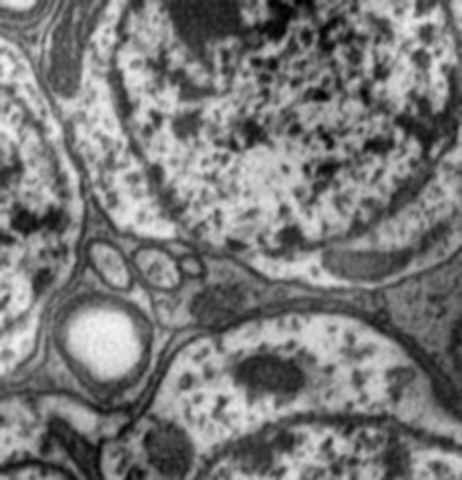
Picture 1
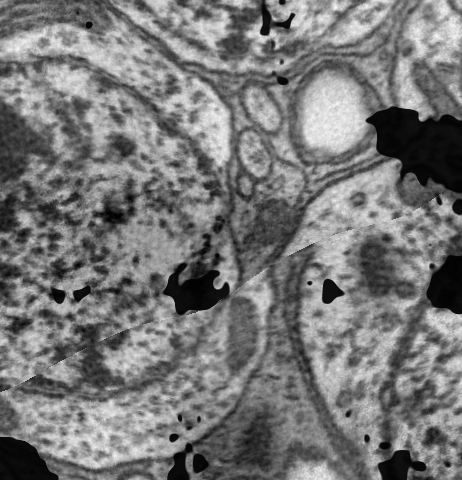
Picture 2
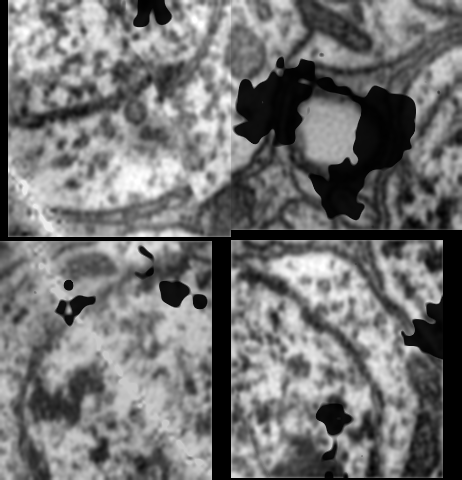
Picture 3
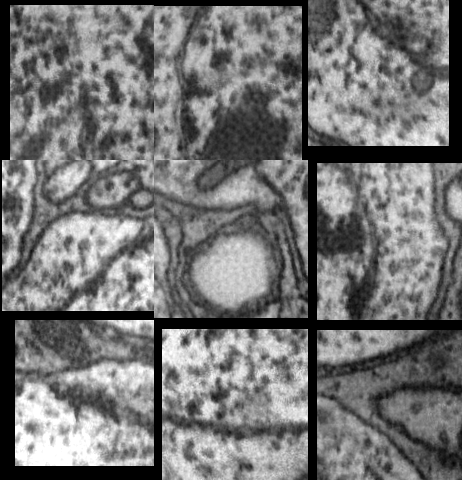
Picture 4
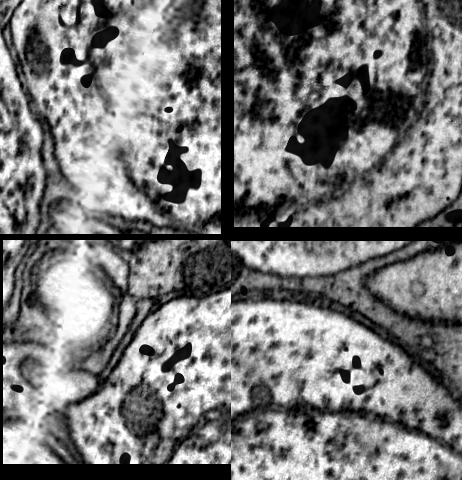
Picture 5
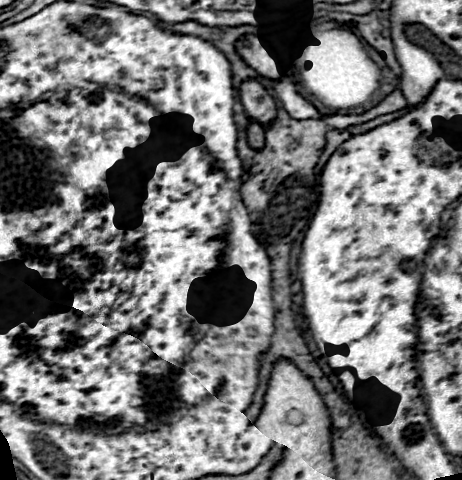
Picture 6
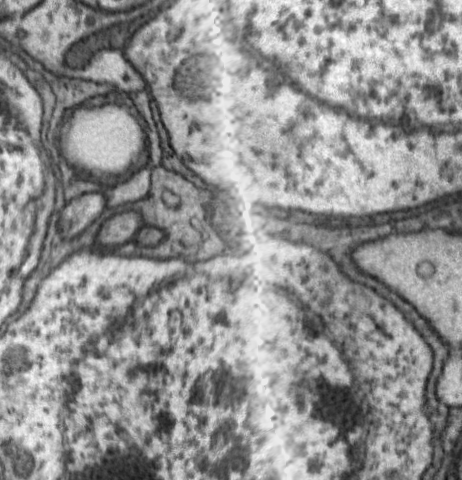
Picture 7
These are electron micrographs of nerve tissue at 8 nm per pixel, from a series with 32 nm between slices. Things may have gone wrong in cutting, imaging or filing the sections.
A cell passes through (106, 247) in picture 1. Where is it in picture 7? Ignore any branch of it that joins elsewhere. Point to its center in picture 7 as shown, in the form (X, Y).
(76, 217)

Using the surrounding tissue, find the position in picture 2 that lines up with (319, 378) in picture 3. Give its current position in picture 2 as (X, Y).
(106, 122)

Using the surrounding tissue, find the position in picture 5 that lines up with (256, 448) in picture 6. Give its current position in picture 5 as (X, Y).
(431, 201)

